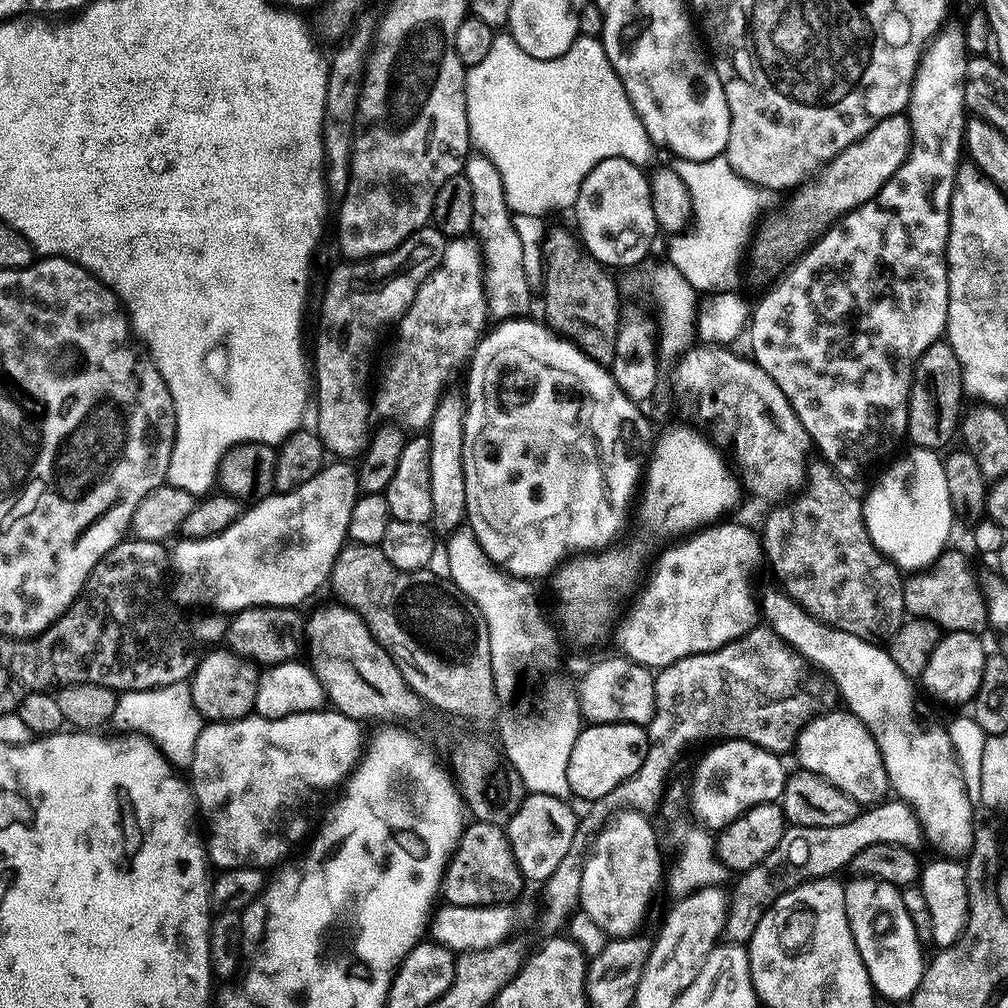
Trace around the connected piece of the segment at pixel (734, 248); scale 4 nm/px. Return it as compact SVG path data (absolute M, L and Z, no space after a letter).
M724 156L705 160L677 159L674 167L678 178L686 182L686 190L690 190L692 223L690 230L667 237L667 263L675 266L686 282L694 286L697 294L739 289L740 259L743 256L745 259L761 219L760 212L769 211L768 203L774 200L773 193L746 182L746 178L737 174Z

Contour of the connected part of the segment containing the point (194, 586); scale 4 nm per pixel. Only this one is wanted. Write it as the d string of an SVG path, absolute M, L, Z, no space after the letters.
M325 463L320 472L314 474L314 478L310 478L310 482L302 482L302 486L298 486L289 492L276 492L275 494L266 497L264 500L256 500L251 506L245 507L243 511L241 511L240 517L237 518L230 527L226 530L222 530L218 534L208 536L205 540L193 540L191 538L177 539L170 548L170 572L171 575L176 575L177 598L184 604L196 604L200 600L200 592L204 592L205 602L212 607L209 609L215 610L220 614L235 614L242 612L247 608L296 608L297 606L300 606L300 603L302 603L303 600L310 599L323 584L327 585L329 583L334 562L338 558L338 554L344 549L344 545L348 540L350 514L354 510L354 506L358 499L358 472L353 465L351 468L348 464L351 463Z

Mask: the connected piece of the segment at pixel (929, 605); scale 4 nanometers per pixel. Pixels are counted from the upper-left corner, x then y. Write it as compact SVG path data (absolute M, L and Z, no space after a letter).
M945 550L929 568L923 572L909 575L904 581L904 610L909 617L917 620L929 620L938 625L944 632L974 632L983 633L983 628L989 627L988 603L984 600L984 590L981 581L976 580L976 572L972 564L960 552Z

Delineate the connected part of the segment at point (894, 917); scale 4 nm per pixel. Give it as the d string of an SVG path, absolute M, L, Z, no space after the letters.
M860 882L857 888L845 887L846 916L862 962L869 972L875 995L907 1002L918 990L926 967L926 955L914 922L906 910L904 893L894 884Z

